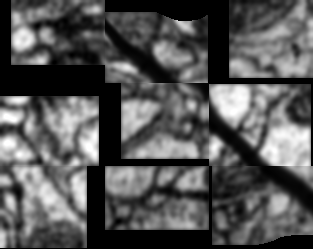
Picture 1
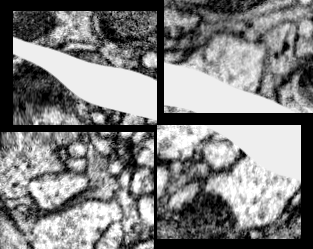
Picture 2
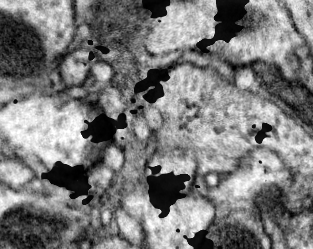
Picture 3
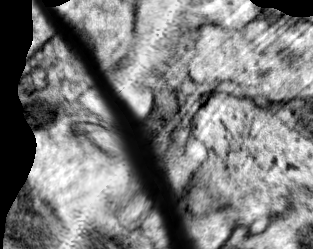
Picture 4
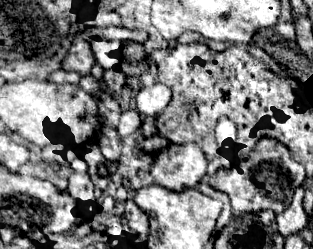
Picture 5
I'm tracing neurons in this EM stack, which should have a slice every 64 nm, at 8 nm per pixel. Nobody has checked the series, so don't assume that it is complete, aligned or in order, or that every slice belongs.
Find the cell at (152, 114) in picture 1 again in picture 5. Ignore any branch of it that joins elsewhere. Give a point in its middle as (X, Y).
(181, 166)

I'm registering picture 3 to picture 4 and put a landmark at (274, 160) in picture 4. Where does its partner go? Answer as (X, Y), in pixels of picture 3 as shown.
(236, 126)

